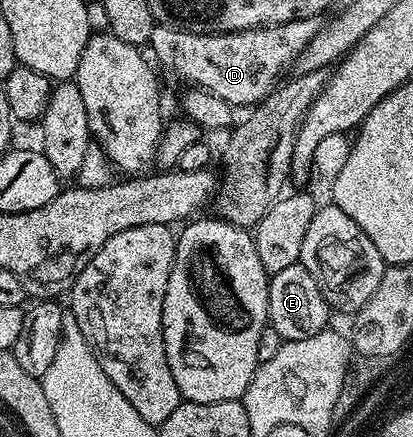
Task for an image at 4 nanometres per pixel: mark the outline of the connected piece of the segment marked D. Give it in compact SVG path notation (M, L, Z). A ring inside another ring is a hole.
M313 16L240 32L188 32L185 28L156 23L149 49L154 63L184 80L184 85L203 88L232 106L254 106L277 87L282 72L298 61L320 27L320 21Z

